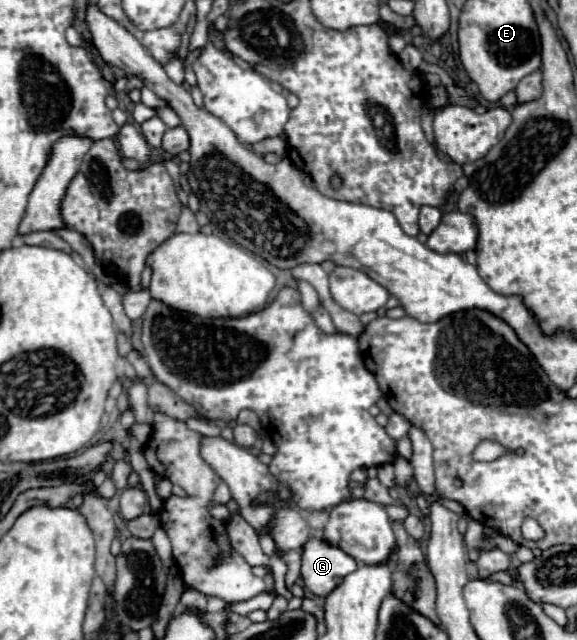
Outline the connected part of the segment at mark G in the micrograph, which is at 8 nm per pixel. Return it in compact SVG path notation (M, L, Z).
M309 539L303 547L301 577L305 587L317 597L327 597L357 567L353 557L321 539Z

